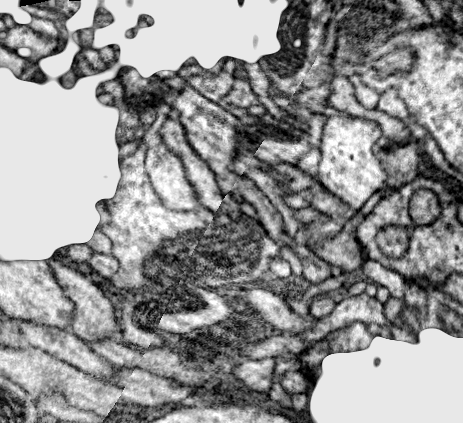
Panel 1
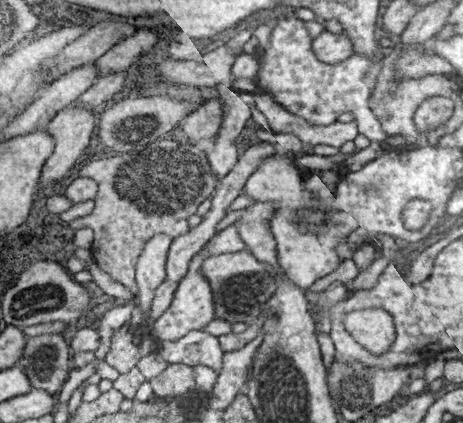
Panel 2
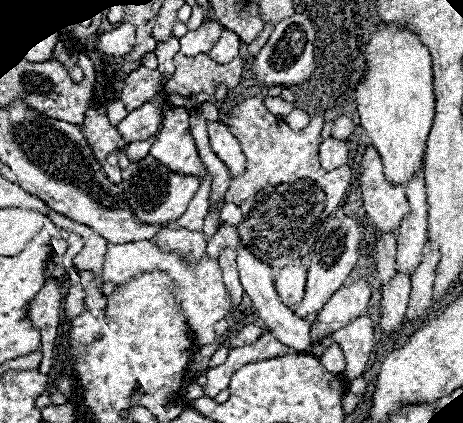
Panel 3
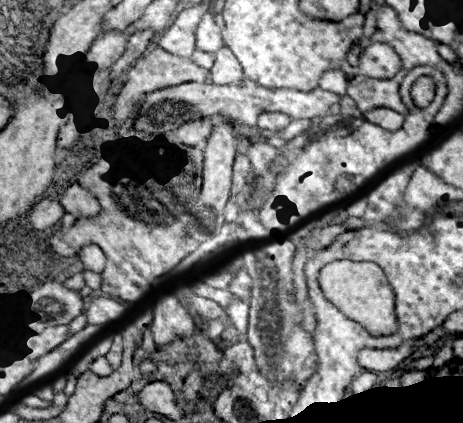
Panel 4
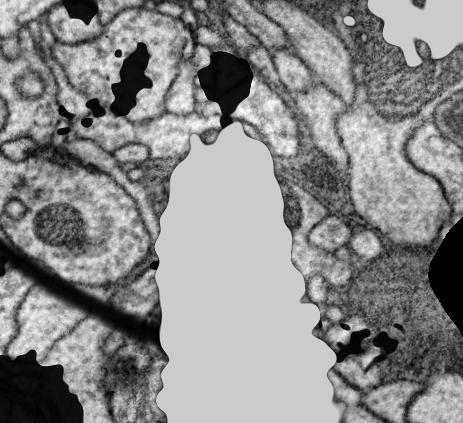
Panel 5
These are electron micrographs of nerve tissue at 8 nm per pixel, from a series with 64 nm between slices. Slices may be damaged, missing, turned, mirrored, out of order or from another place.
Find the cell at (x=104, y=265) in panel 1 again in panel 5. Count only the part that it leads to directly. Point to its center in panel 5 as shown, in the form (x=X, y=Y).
(x=330, y=234)

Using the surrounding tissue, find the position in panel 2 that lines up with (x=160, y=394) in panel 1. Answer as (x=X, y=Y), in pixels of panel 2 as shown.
(x=108, y=35)

